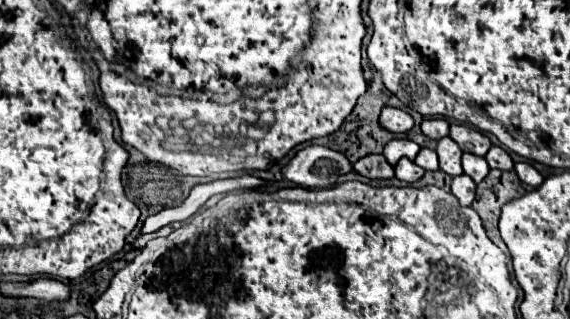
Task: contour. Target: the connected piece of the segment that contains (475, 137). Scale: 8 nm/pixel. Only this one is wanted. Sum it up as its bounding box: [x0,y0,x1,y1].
[449,124,491,156]

